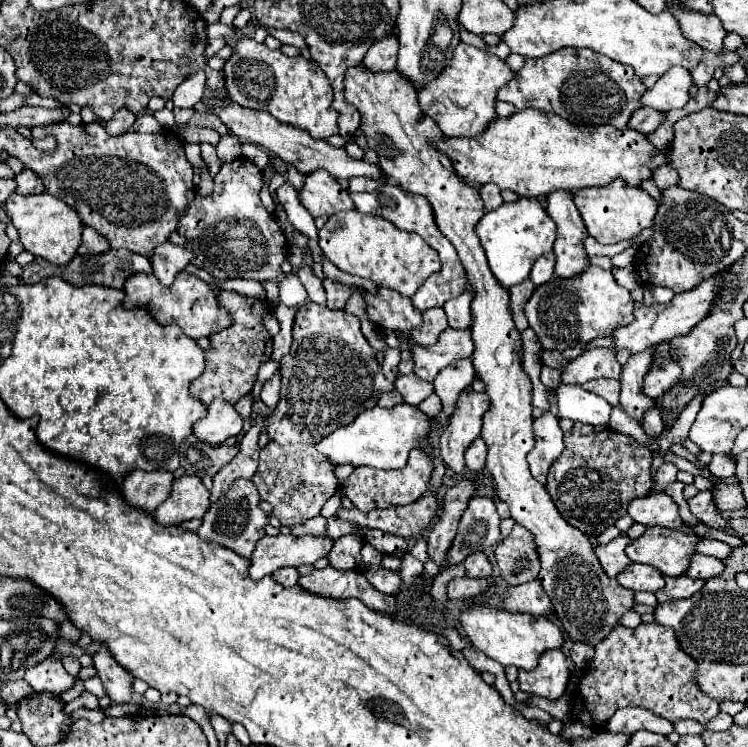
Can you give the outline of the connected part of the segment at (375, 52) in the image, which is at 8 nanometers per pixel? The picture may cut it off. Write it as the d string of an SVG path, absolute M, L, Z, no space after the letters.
M392 31L390 35L384 35L382 39L372 43L362 63L370 71L390 71L396 67L396 55L398 55L398 37L396 31Z

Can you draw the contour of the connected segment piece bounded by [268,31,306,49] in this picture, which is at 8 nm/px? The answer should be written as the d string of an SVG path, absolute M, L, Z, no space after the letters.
M268 31L268 33L274 35L284 45L294 45L298 49L306 49L306 41L302 39L302 35L296 35L296 33L290 33L290 31Z

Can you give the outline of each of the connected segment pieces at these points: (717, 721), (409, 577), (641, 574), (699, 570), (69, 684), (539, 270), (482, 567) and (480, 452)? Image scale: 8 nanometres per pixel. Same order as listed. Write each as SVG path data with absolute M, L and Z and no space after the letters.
M720 712L720 715L716 715L704 727L710 731L724 731L724 729L730 729L730 725L732 725L732 717L728 713Z
M406 553L402 559L404 559L404 563L402 563L400 577L402 577L402 581L404 581L404 585L406 585L406 587L412 587L412 585L416 583L416 579L422 575L424 565L422 565L418 559L410 557L410 553Z
M630 563L630 567L624 569L616 579L622 587L632 589L632 591L652 591L652 593L656 593L658 589L664 587L662 573L656 567L640 565L640 563Z
M694 553L686 575L688 575L688 577L694 577L694 579L698 579L698 577L700 577L700 579L710 579L710 577L720 575L722 571L724 571L724 565L722 565L720 559Z
M46 659L40 661L38 665L30 667L24 675L24 681L34 689L34 691L54 691L54 693L64 693L74 687L76 679L66 673L60 661Z
M546 253L536 259L532 273L530 273L530 279L534 285L542 285L542 283L550 281L552 275L554 275L554 253Z
M484 553L468 555L464 559L464 567L466 567L468 577L490 577L492 575L492 565Z
M480 437L474 439L470 443L470 447L466 449L464 457L466 457L466 467L470 471L480 471L484 467L484 463L486 463L486 443L482 443Z

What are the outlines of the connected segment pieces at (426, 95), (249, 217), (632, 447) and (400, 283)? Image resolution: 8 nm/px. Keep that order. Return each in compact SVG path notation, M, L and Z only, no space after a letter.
M458 43L454 57L446 65L446 69L418 91L420 109L438 123L446 137L478 135L486 127L486 123L496 117L494 103L498 87L506 85L512 77L514 71L510 71L510 67L496 55L480 51L466 43Z
M248 159L224 163L214 177L214 191L208 197L196 195L184 213L178 213L176 233L186 237L186 249L194 253L192 265L204 269L216 279L254 279L276 281L282 275L282 261L288 253L288 243L260 201L262 171Z
M574 423L572 431L564 433L564 451L562 455L552 463L548 471L548 483L546 491L550 493L554 505L558 507L560 515L582 533L588 531L604 531L608 525L614 525L616 519L626 515L626 507L634 497L642 497L652 489L650 479L650 465L652 465L652 453L648 447L642 447L638 441L630 439L628 435L622 435L618 431L606 429L596 431L592 425Z
M356 209L332 215L318 231L318 239L324 257L340 271L370 279L376 287L394 289L404 297L412 297L432 273L440 271L438 253L426 245L418 233L402 231L382 217L362 215Z

